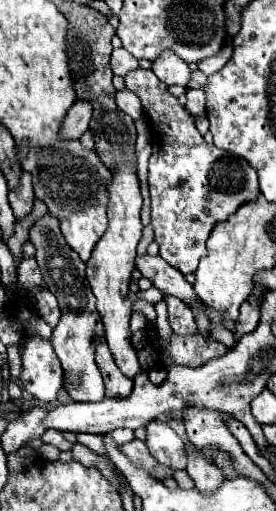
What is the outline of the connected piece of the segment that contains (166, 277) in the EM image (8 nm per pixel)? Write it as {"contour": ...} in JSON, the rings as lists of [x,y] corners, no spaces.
{"contour":[[[142,255],[136,257],[136,269],[142,273],[142,277],[150,279],[154,287],[158,287],[164,295],[176,295],[182,297],[188,305],[196,303],[198,309],[204,311],[202,303],[198,301],[192,285],[184,279],[182,273],[178,273],[178,269],[174,269],[172,265],[168,265],[160,255],[152,257],[152,255]]]}

